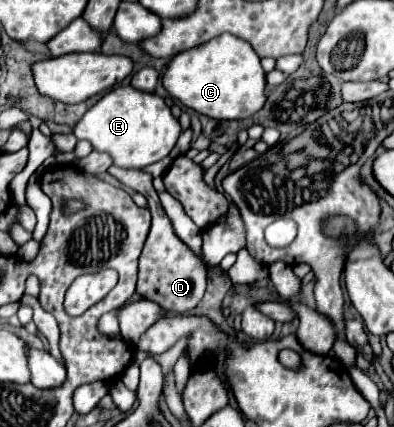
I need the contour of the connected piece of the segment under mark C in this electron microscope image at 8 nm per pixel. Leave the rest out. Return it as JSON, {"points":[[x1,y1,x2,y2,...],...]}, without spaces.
{"points":[[231,33,175,55,163,75,163,85,173,99,213,119,247,119,261,111,267,101,267,79,261,59,247,41]]}

